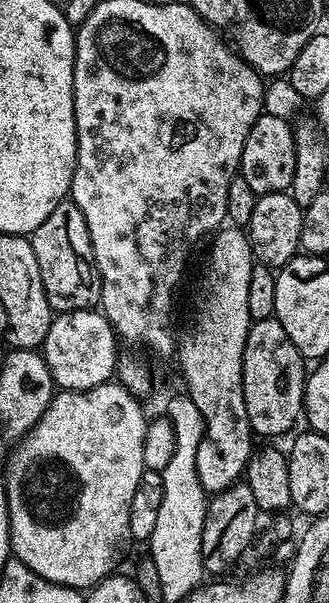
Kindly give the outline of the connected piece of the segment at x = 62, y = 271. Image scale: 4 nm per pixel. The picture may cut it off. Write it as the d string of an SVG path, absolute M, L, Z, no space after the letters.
M69 199L62 201L43 219L31 240L49 308L54 311L90 308L99 297L99 278L93 263L93 248L89 245L89 232L77 205Z

